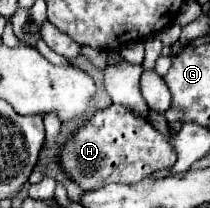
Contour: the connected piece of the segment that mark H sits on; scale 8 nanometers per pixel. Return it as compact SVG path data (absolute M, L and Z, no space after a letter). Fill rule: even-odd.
M112 104L104 110L96 110L88 122L76 128L62 144L58 162L64 174L82 190L94 190L112 182L136 184L156 170L168 170L176 162L176 150L170 136L158 132L148 118L138 118L126 106Z

